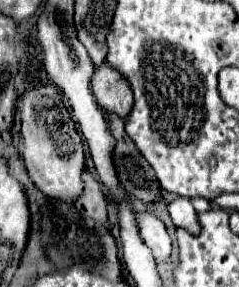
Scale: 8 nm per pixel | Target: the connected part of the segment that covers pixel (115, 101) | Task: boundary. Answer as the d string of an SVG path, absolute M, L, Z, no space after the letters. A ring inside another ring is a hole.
M107 62L95 68L91 76L91 90L103 110L115 112L121 118L129 114L129 108L133 106L131 86L125 76L121 76L121 72L111 68Z

